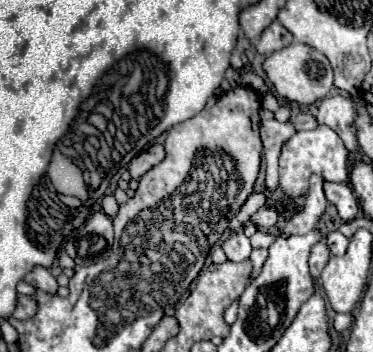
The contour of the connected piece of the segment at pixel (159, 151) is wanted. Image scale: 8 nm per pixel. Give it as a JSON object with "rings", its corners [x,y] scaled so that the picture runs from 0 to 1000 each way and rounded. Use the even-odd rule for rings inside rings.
{"rings":[[[408,409],[397,426],[375,432],[343,472],[349,483],[349,500],[359,511],[375,511],[408,472],[418,472],[429,455],[440,449],[440,420],[429,409]]]}

